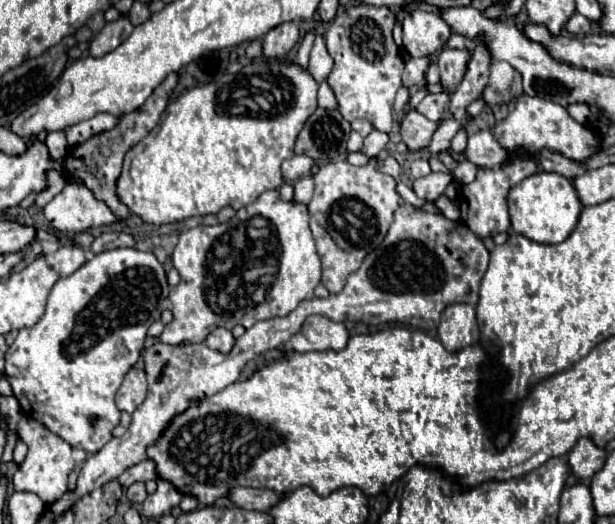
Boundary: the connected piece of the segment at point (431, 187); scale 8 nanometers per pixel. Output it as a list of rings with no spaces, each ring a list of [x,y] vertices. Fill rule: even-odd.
[[[431,172],[419,180],[415,180],[415,192],[417,196],[425,198],[425,200],[435,200],[439,198],[445,188],[453,182],[453,174],[451,172]]]

